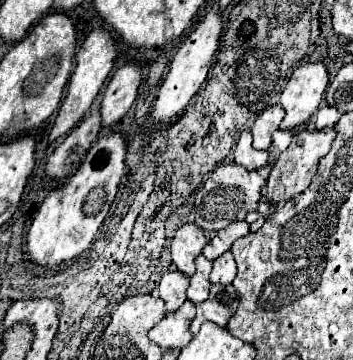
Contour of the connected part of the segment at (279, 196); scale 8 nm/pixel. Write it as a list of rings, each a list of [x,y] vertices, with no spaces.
[[[334,128],[328,130],[328,132],[306,132],[306,130],[302,130],[292,138],[292,144],[284,152],[280,152],[278,160],[274,162],[272,174],[266,182],[266,198],[268,198],[270,204],[280,206],[286,200],[292,200],[294,196],[302,194],[310,186],[310,182],[316,174],[316,168],[318,168],[318,160],[324,154],[328,154],[332,140],[334,140],[334,134],[336,134]]]

